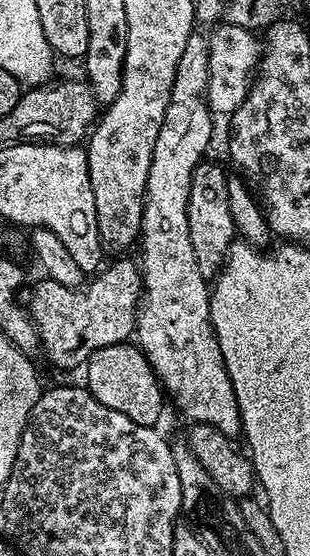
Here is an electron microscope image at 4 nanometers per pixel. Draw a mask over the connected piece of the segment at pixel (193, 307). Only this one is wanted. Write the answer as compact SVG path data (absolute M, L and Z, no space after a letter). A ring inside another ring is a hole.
M194 31L190 39L186 39L182 59L178 59L170 103L162 119L162 131L158 131L158 139L154 142L154 159L150 159L150 175L146 179L142 227L138 238L138 264L144 287L140 294L140 307L136 311L134 337L152 364L164 393L170 398L171 404L173 401L180 408L181 415L189 417L189 422L209 425L222 431L222 435L236 439L242 433L238 401L234 399L234 387L230 383L230 375L224 366L222 351L218 347L210 319L210 285L202 271L198 271L198 259L190 243L190 223L186 223L192 175L196 166L205 160L207 153L204 152L212 141L212 120L214 114L208 106L208 42L203 32Z

